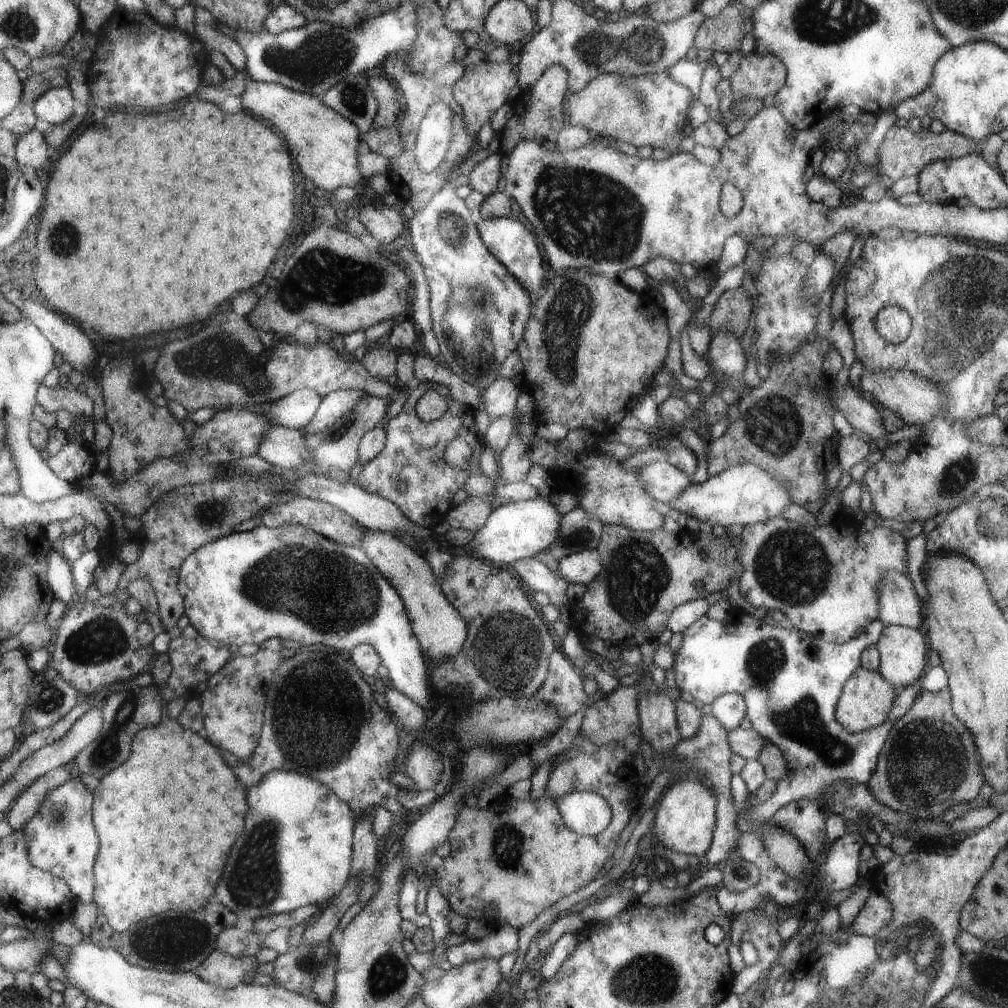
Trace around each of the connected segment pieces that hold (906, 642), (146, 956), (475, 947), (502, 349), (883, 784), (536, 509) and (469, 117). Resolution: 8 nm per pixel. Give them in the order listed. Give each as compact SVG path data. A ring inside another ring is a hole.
M885 625L874 646L878 653L878 670L876 672L893 687L907 687L915 684L931 661L931 652L921 636L921 629L902 625Z
M211 902L207 908L197 912L167 912L167 916L153 916L151 920L143 920L135 932L115 932L103 912L97 916L89 938L98 946L113 948L121 953L130 964L145 969L159 969L169 973L181 973L198 970L203 960L217 950L220 935L230 927L235 926L239 918L230 912L223 904Z
M500 927L499 929L491 929L491 932L481 939L475 941L466 940L461 945L451 946L446 951L444 958L453 967L463 967L475 960L493 960L498 962L505 952L515 953L515 950L517 950L517 930L510 927Z
M449 182L431 198L425 208L415 212L409 221L407 236L408 246L422 261L430 285L431 328L440 345L445 364L464 382L471 385L473 376L475 382L489 386L497 379L499 364L509 352L518 347L527 320L532 314L533 298L528 288L522 285L522 281L509 272L509 269L482 244L474 216L475 213L471 212L466 200L457 196L457 188Z
M943 688L939 692L921 692L921 698L918 692L907 712L899 720L895 720L866 786L875 801L880 804L897 813L903 812L925 819L931 816L939 817L953 806L975 799L984 783L971 734L951 713L949 692L947 688Z
M540 496L533 500L494 505L491 514L473 533L468 544L481 561L505 568L517 560L544 552L558 536L560 518L560 514L555 511L549 500Z
M484 59L466 67L465 75L452 88L455 100L462 107L467 135L475 137L481 124L507 100L507 94L515 86L515 68L509 61L497 63Z

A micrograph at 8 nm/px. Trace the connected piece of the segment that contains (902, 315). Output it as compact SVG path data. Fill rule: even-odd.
M888 305L877 312L874 328L887 343L899 343L910 332L910 317L901 308Z

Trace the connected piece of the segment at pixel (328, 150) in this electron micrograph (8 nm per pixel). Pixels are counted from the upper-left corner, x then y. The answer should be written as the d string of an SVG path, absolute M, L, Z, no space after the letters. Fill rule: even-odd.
M252 80L241 98L245 100L243 106L247 110L269 120L285 136L299 168L315 182L321 193L327 192L333 199L333 192L341 186L353 189L363 180L359 169L359 142L363 134L353 122L327 106L321 97L292 90L280 83Z

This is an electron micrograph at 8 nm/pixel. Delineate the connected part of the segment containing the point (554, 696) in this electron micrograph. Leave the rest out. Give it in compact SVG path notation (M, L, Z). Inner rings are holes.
M558 650L548 657L546 676L534 696L552 703L561 717L568 718L580 710L586 701L581 688L582 674L573 668L570 661Z

